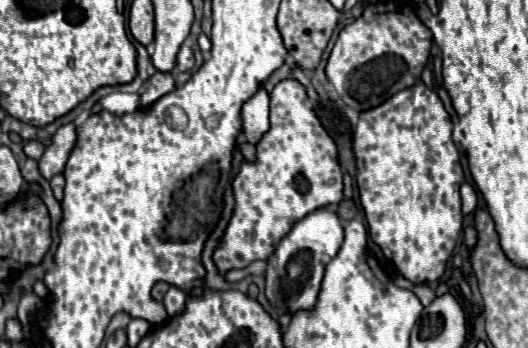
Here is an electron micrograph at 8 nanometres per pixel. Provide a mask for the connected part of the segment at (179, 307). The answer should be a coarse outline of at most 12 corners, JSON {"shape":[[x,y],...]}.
{"shape":[[170,287],[164,307],[170,317],[184,311],[186,293]]}

